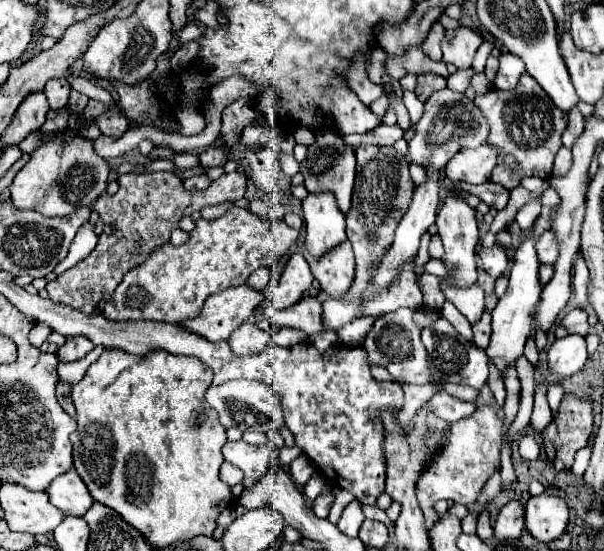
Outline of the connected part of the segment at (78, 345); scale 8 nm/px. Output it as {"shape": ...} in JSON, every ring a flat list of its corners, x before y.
{"shape":[[73,336,67,338,67,342,57,350,57,356,65,362,73,362,83,358,87,352,91,352,95,346,91,344,91,340,87,340,85,336]]}

